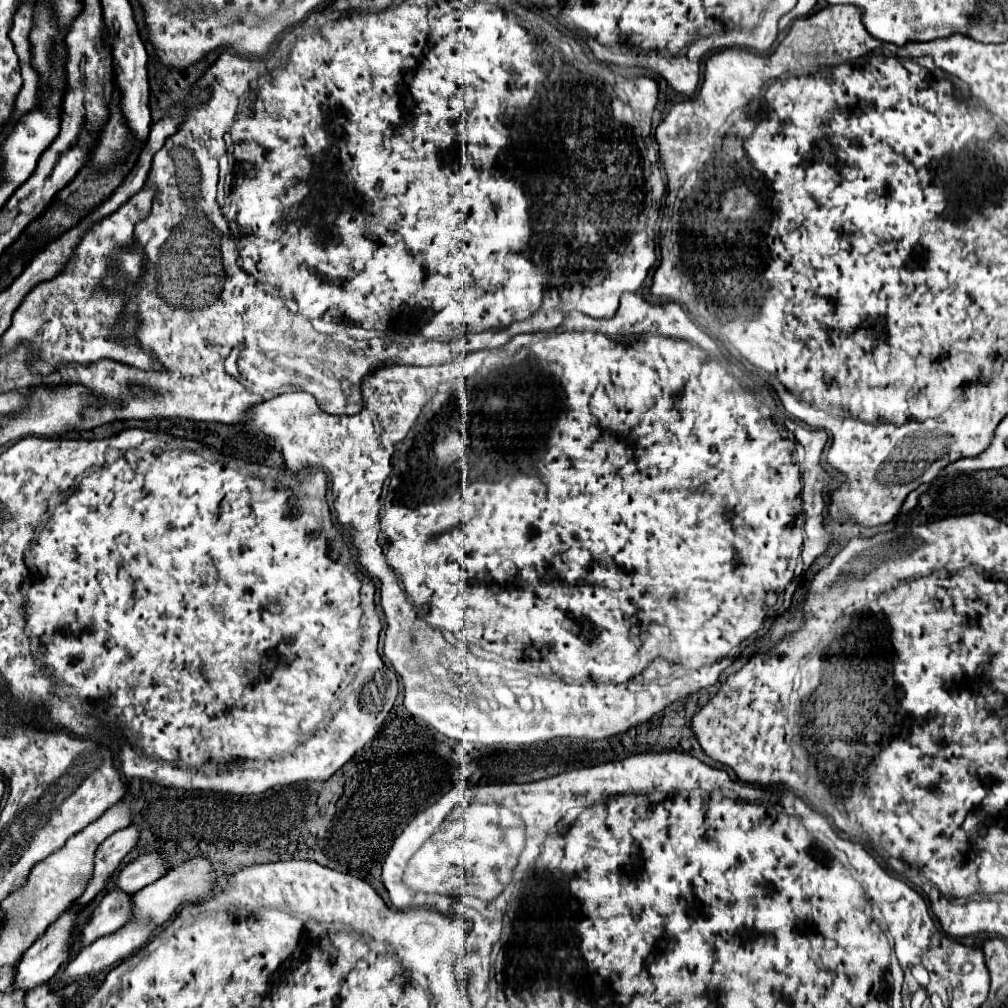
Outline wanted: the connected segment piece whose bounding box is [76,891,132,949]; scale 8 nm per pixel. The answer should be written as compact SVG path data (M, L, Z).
M110 891L104 895L104 899L98 903L98 907L92 911L88 923L82 925L78 947L88 947L96 939L114 933L120 929L126 921L130 921L130 901L132 897L126 893Z

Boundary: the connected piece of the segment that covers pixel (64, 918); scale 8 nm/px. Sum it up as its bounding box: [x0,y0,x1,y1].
[14,911,76,991]

